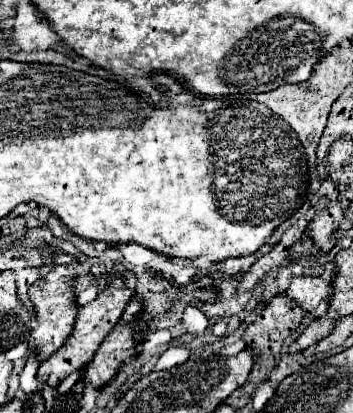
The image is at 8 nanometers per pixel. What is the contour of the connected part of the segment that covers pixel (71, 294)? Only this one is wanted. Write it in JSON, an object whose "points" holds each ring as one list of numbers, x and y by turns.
{"points":[[57,265,51,269,51,273,47,273,45,277,41,277,29,287,29,297,31,303,37,307,37,323,39,323,37,329,29,335,29,345,37,347,41,361,53,355,73,331,77,309,79,309,75,303,75,277,77,277,75,267]]}

